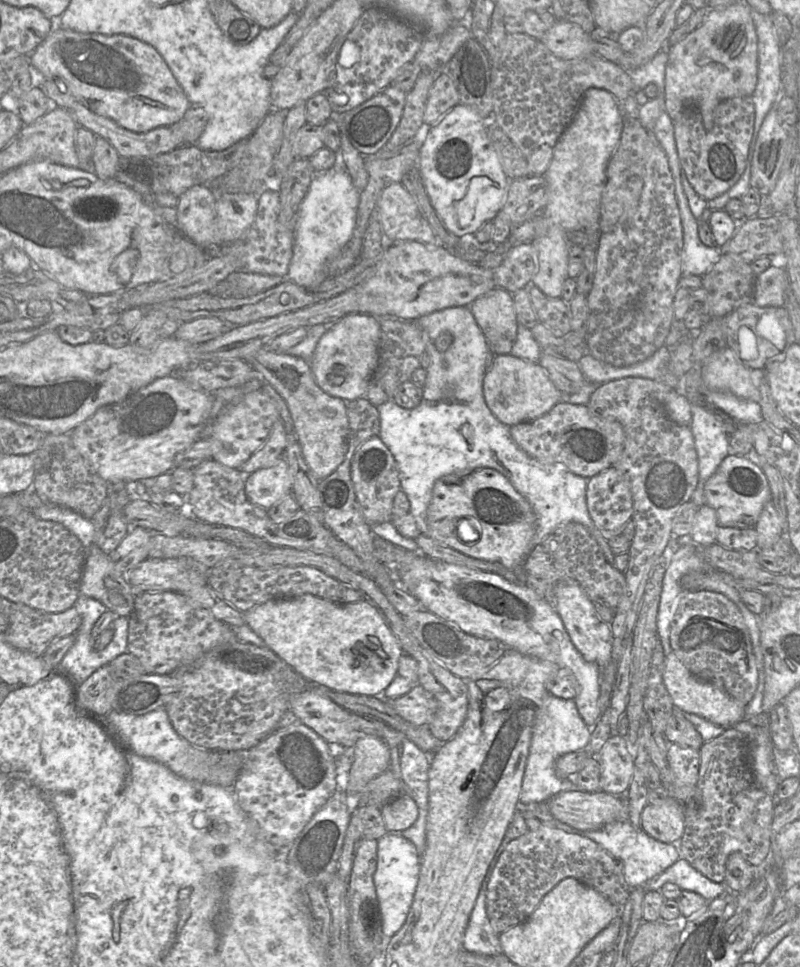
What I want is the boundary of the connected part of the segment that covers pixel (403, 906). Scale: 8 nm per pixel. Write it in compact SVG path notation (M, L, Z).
M387 833L378 839L377 867L374 885L381 915L381 928L385 939L391 939L404 925L413 903L420 872L420 857L408 839Z

